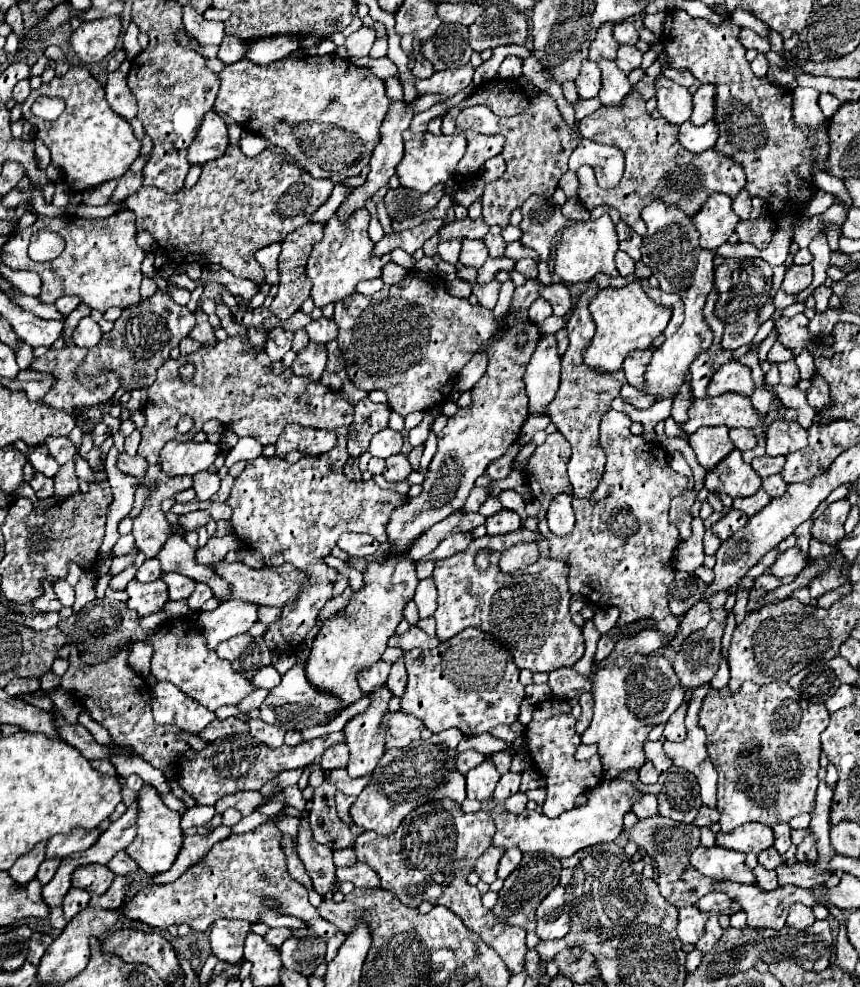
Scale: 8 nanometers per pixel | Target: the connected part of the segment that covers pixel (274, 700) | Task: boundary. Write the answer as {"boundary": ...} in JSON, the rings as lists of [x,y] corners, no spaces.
{"boundary":[[[297,663],[293,669],[289,669],[281,683],[269,691],[267,699],[261,703],[261,719],[265,723],[273,723],[273,725],[285,725],[285,723],[291,723],[291,729],[295,731],[303,731],[307,727],[313,727],[313,725],[319,725],[329,713],[335,713],[339,703],[333,695],[329,693],[321,693],[317,691],[313,685],[309,685],[307,677],[305,677],[305,663]]]}

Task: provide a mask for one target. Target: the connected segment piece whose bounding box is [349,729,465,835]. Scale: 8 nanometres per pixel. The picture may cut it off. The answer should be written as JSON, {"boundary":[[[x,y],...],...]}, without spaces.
{"boundary":[[[447,729],[443,733],[433,735],[431,739],[405,747],[405,749],[387,749],[383,759],[377,763],[373,771],[371,785],[357,797],[351,805],[351,819],[357,827],[365,831],[375,831],[379,835],[393,833],[401,821],[419,805],[449,797],[457,803],[465,799],[465,777],[455,769],[457,745],[463,739],[459,729]]]}

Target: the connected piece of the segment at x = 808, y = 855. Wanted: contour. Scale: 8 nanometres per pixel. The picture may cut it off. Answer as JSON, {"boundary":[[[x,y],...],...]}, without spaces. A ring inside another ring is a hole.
{"boundary":[[[811,835],[805,837],[805,841],[797,847],[795,859],[799,863],[815,863],[817,861],[817,847],[815,847],[815,839]]]}

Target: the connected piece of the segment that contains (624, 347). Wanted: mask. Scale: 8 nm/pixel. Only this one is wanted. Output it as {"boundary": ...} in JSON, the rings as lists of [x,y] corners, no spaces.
{"boundary":[[[631,281],[621,289],[607,287],[599,291],[599,295],[591,299],[589,311],[597,325],[597,333],[591,341],[591,347],[585,351],[585,363],[607,373],[619,371],[629,353],[651,347],[651,343],[665,331],[671,319],[671,309],[653,303],[639,281]]]}

